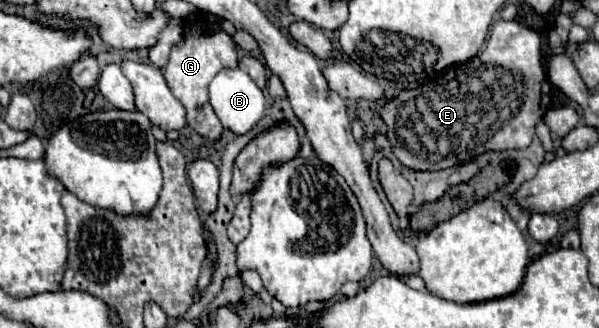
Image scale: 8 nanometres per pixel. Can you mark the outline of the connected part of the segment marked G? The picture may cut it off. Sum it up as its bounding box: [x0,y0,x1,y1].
[164,18,238,140]

